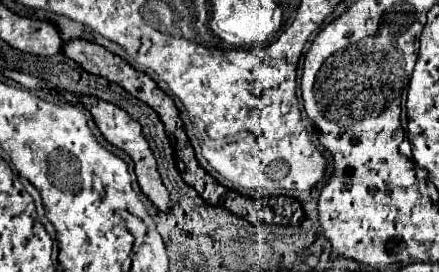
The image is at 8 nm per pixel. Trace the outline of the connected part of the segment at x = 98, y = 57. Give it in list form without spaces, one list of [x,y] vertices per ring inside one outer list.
[[[71,40],[69,44],[63,46],[63,52],[65,52],[65,56],[69,56],[69,58],[75,60],[77,64],[81,64],[87,72],[97,74],[97,76],[103,76],[103,78],[107,78],[107,80],[111,80],[111,82],[123,86],[129,94],[133,94],[135,98],[139,98],[139,100],[143,100],[145,104],[149,104],[159,116],[179,116],[179,110],[177,110],[175,102],[173,102],[145,72],[139,72],[139,70],[131,68],[123,58],[111,54],[111,52],[105,50],[103,46],[93,44],[93,42],[87,42],[87,40]]]

